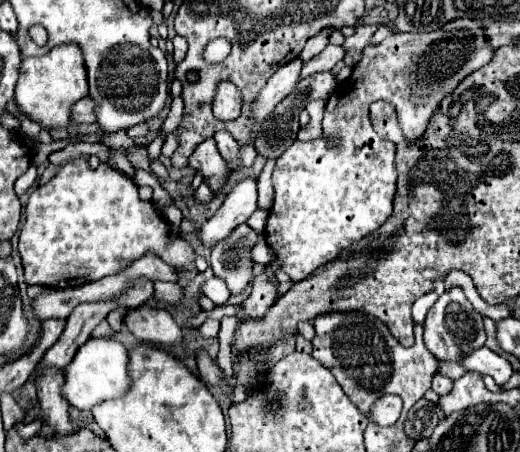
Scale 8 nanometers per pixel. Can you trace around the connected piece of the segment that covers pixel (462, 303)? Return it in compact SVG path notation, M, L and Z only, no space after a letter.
M458 286L448 288L428 310L424 320L424 342L426 348L436 356L436 360L454 360L454 362L458 362L460 356L466 354L468 350L484 346L486 332L482 326L482 314L478 314L472 308L472 304Z

